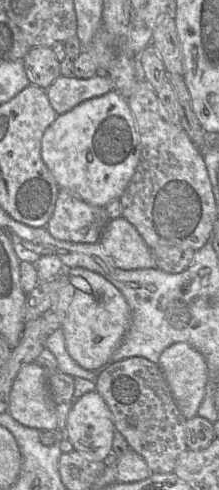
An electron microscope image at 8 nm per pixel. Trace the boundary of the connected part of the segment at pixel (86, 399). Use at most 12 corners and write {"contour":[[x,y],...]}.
{"contour":[[97,391],[74,401],[66,434],[75,451],[107,461],[112,413]]}

